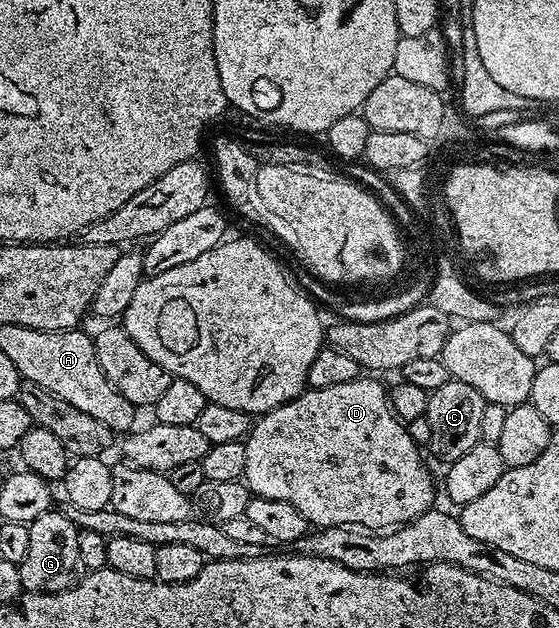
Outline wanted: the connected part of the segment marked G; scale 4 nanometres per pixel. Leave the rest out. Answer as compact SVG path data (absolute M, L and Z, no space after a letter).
M51 508L44 516L36 516L27 526L28 552L17 565L20 584L28 594L59 594L77 586L84 577L80 560L78 526L62 514L61 509Z

